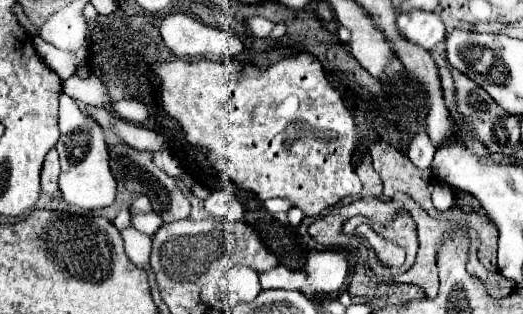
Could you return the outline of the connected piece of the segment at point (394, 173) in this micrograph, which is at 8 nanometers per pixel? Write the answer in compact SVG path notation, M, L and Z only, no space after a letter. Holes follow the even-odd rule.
M387 142L371 144L369 154L373 158L373 168L383 180L383 196L393 198L397 192L403 192L411 196L433 218L437 216L431 204L431 190L435 186L435 178L429 170L419 170L409 160L407 154L399 152ZM429 174L431 174L431 182L429 182Z

